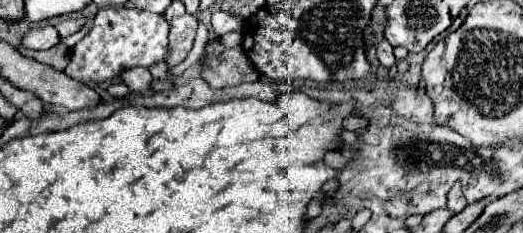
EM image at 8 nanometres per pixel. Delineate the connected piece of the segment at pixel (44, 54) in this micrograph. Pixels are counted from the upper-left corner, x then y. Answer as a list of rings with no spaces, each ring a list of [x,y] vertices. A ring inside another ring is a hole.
[[[60,43],[52,49],[46,49],[46,51],[32,51],[32,49],[18,49],[18,51],[24,53],[26,57],[34,57],[36,61],[42,61],[44,65],[50,65],[60,71],[64,71],[66,65],[70,63],[70,49],[64,43]]]

